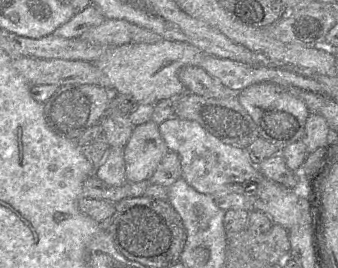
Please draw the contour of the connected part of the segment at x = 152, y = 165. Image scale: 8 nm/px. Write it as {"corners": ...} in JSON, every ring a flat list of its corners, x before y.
{"corners":[[149,120,135,126,123,149,126,181,138,183,149,179,167,151,159,125]]}

